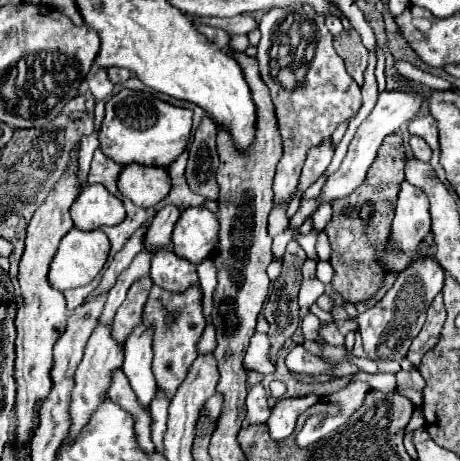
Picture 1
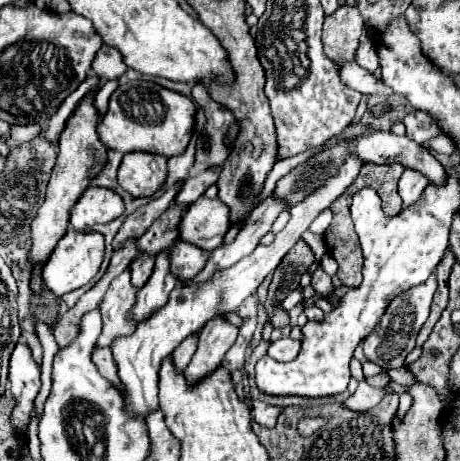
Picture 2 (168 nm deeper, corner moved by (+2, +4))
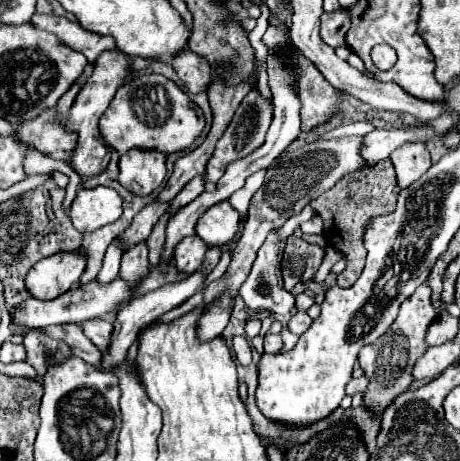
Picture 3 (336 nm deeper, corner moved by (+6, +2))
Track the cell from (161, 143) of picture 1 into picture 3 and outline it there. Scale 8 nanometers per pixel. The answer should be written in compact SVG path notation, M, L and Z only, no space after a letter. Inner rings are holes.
M144 74L130 78L116 92L116 98L100 120L100 132L104 140L120 154L126 154L132 148L158 150L162 154L180 152L194 144L204 126L206 118L202 108L192 102L182 88L178 88L162 74Z

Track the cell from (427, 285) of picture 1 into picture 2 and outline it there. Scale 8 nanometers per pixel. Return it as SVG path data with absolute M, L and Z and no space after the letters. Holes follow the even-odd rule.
M432 274L426 282L414 286L414 288L408 288L406 292L402 292L402 296L396 296L388 304L378 328L374 328L374 332L370 336L366 336L364 356L370 362L376 362L382 368L400 368L400 366L404 366L404 358L414 348L418 330L422 328L422 324L426 322L426 318L430 314L430 300L432 300L434 292L436 292L436 280L434 280L434 274Z

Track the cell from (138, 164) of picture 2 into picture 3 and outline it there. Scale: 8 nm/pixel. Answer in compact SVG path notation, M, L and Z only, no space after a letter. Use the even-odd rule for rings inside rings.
M130 150L120 156L120 184L136 196L148 196L166 178L166 156L156 150Z

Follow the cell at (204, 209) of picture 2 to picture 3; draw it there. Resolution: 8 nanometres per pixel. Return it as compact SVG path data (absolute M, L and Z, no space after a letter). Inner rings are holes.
M224 200L200 216L196 224L196 234L208 246L224 246L238 232L238 222L240 214L230 206L230 202Z

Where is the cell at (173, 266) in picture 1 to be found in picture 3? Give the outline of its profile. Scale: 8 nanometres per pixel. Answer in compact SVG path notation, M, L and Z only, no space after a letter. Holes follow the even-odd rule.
M198 236L182 238L182 242L178 242L178 246L174 248L176 268L184 274L192 274L202 264L206 250L208 250L208 246Z

